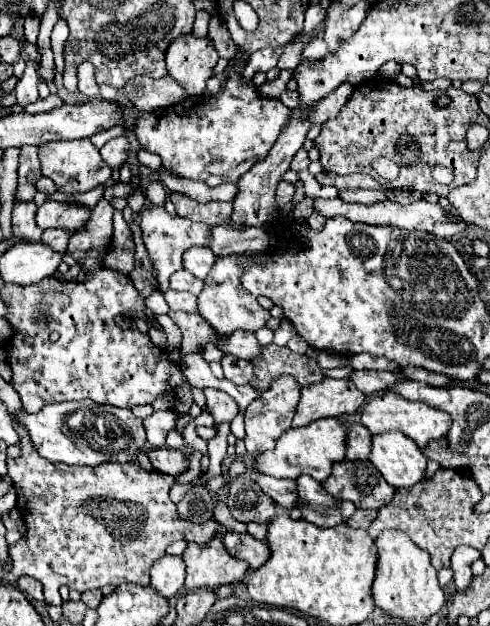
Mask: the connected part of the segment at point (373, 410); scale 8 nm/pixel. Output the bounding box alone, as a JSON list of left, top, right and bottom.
[362,393,450,449]

